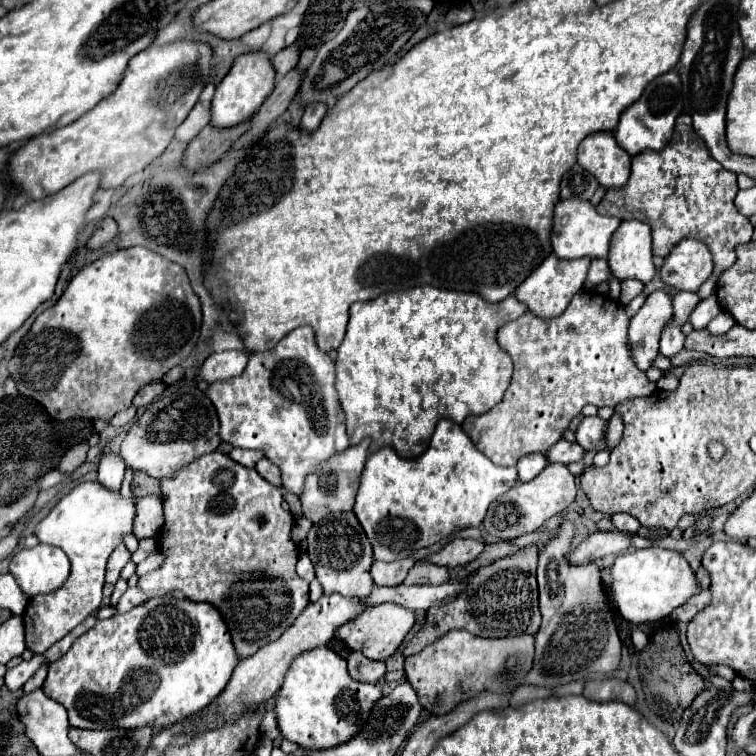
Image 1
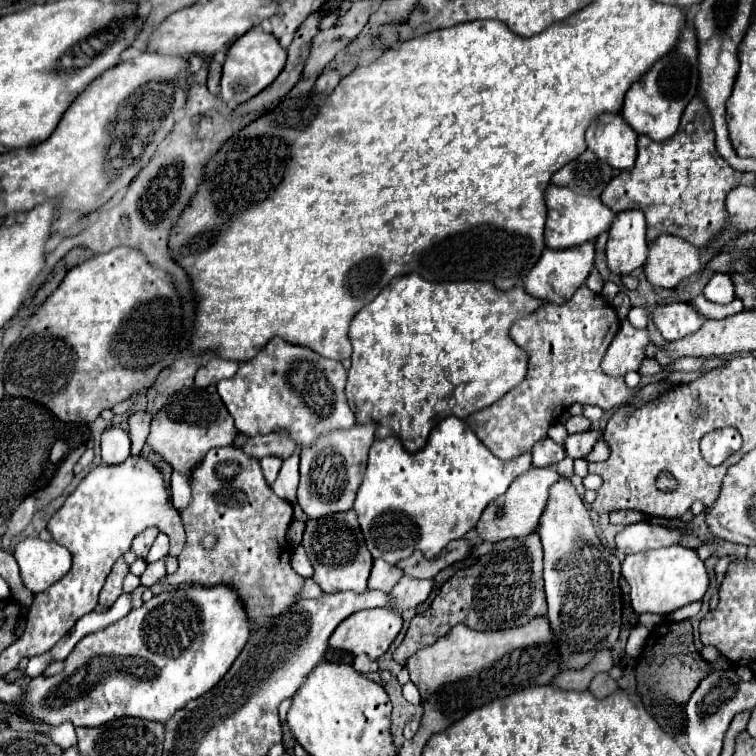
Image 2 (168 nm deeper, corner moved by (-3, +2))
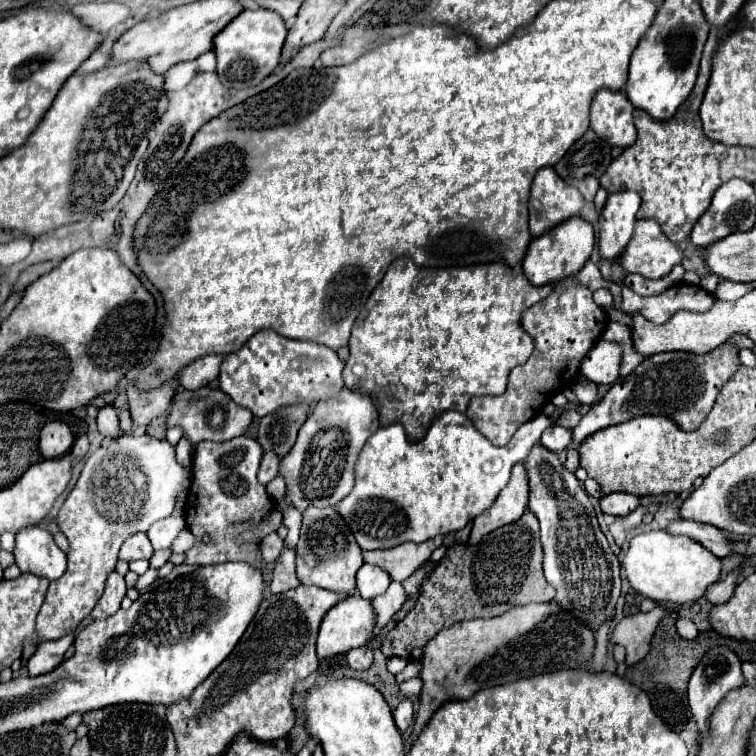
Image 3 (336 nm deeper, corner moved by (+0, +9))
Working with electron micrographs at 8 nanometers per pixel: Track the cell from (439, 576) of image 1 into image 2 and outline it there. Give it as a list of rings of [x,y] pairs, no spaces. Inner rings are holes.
[[[404,576],[392,590],[392,596],[396,596],[396,604],[392,604],[394,610],[402,612],[406,608],[416,608],[420,602],[428,598],[428,594],[434,588],[434,580],[420,580],[412,576]]]

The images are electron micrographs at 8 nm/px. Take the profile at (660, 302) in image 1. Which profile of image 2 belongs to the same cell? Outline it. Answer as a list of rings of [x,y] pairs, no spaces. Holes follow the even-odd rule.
[[[622,320],[620,332],[610,344],[604,356],[604,372],[610,376],[624,376],[630,370],[638,370],[646,358],[646,346],[650,344],[648,328],[640,330]]]

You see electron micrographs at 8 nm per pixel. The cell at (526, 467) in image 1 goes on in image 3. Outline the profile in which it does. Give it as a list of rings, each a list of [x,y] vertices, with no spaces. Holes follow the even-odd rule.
[[[551,425],[551,427],[545,429],[545,433],[541,435],[541,443],[543,443],[547,449],[559,453],[559,451],[563,451],[563,449],[567,449],[567,447],[571,445],[571,439],[573,439],[571,435],[573,435],[571,429],[559,427],[559,425]]]

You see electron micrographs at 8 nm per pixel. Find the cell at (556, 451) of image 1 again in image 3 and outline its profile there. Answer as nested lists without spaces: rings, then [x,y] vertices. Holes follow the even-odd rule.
[[[723,343],[705,355],[687,351],[651,355],[631,375],[619,379],[599,403],[591,405],[591,409],[573,429],[573,441],[581,443],[585,437],[593,435],[599,429],[625,423],[641,415],[663,415],[675,421],[683,431],[695,431],[709,415],[723,383],[727,383],[735,375],[739,365],[739,347],[733,343]]]

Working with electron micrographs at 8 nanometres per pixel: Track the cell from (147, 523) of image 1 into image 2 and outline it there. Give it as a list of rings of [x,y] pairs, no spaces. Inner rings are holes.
[[[146,528],[144,532],[140,532],[136,538],[134,538],[134,542],[132,542],[132,552],[138,556],[138,558],[144,558],[146,554],[148,554],[148,548],[152,546],[152,542],[156,540],[156,536],[158,536],[158,528]]]

